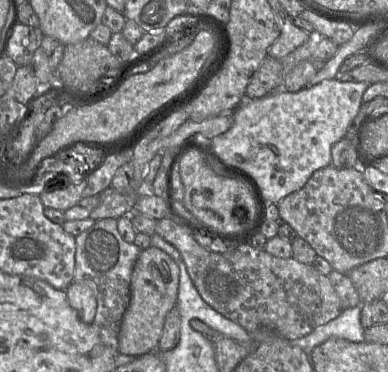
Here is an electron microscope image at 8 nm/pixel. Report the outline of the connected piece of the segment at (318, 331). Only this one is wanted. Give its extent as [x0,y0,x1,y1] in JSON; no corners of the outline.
[289,305,365,356]

